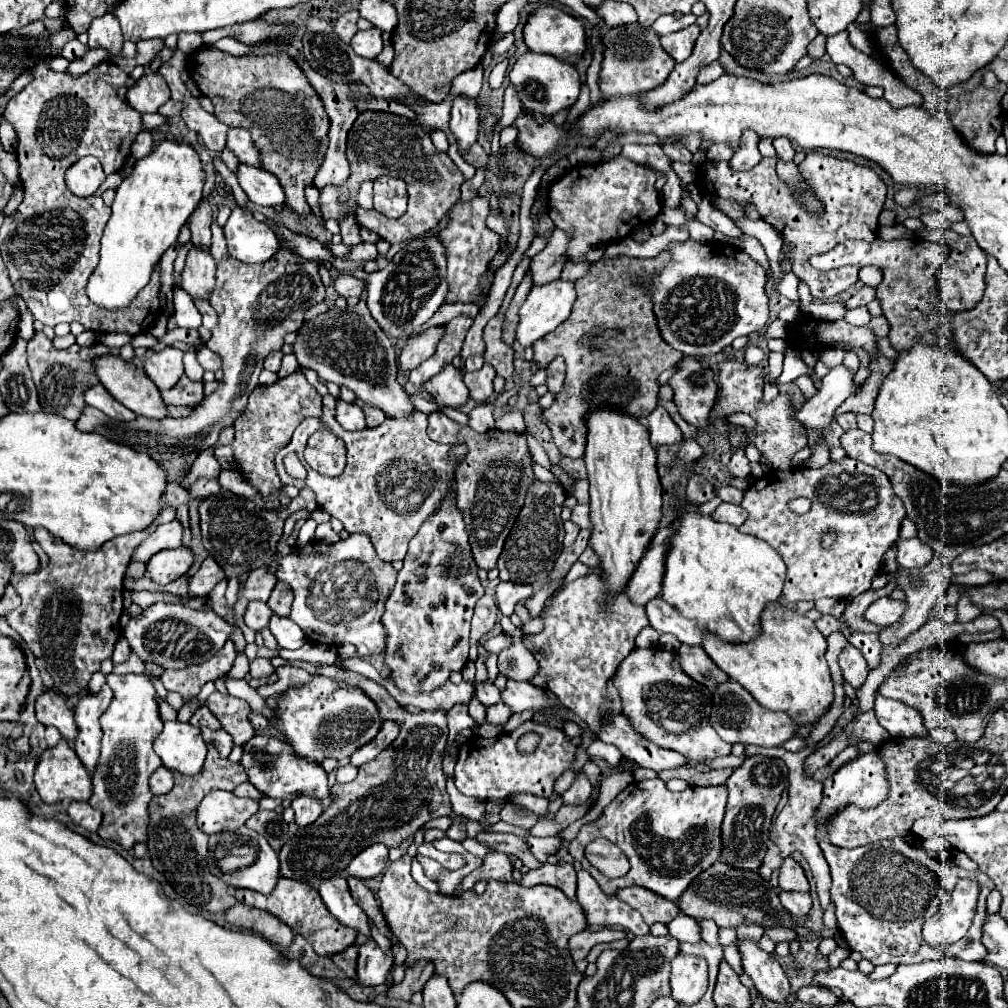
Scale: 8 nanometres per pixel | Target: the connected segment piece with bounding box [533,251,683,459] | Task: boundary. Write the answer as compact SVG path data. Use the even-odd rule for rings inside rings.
M661 251L653 259L626 256L599 259L593 263L587 277L575 281L577 301L569 319L533 343L533 359L540 368L546 369L558 356L563 357L567 363L563 389L555 397L553 405L541 413L541 421L553 433L553 439L563 455L573 459L584 456L587 433L585 417L589 409L595 409L599 403L609 403L621 407L623 411L633 411L633 415L639 419L647 417L657 407L657 379L661 371L683 359L683 353L667 345L667 341L661 337L653 313L653 297L649 293L649 283L669 261L671 251ZM633 277L637 277L641 285L635 283ZM593 327L617 327L623 329L623 333L615 339L609 339L601 351L591 353L591 339L581 343L581 337Z

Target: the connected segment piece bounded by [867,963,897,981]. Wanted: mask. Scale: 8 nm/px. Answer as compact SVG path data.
M887 963L887 965L879 965L879 967L875 967L875 971L871 973L871 975L867 975L871 981L877 981L877 979L887 979L891 973L895 973L895 969L897 969L897 965L893 965L893 963Z

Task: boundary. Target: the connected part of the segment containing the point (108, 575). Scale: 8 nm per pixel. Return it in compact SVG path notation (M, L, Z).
M217 479L197 481L190 492L170 482L162 496L169 507L165 507L147 529L115 537L97 551L79 551L65 541L51 537L51 533L43 527L35 529L37 543L49 555L49 565L47 569L23 579L17 575L11 577L11 585L19 593L21 605L7 613L7 621L25 639L27 647L53 677L55 689L59 689L65 697L83 695L91 675L99 671L101 663L113 655L115 643L121 637L119 617L123 613L123 579L135 547L147 539L157 525L172 521L178 505L188 504L192 498L201 495L217 495L219 491L221 487Z

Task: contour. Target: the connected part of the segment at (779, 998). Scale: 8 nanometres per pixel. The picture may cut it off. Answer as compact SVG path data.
M749 941L739 943L739 951L743 957L743 969L751 977L759 995L769 1001L785 1005L793 997L793 993L789 979L783 973L777 959L761 951L757 943L749 943Z

